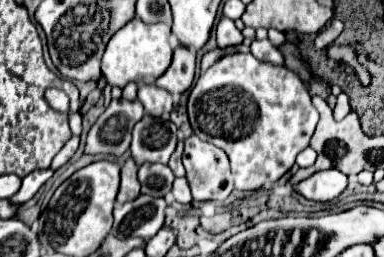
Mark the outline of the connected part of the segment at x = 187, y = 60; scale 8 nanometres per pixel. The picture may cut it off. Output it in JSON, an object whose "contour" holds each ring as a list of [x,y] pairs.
{"contour":[[[176,46],[170,68],[164,72],[162,78],[156,80],[156,84],[160,88],[166,88],[170,94],[182,94],[184,90],[188,90],[192,86],[194,64],[196,64],[194,52],[182,48],[182,46]]]}

